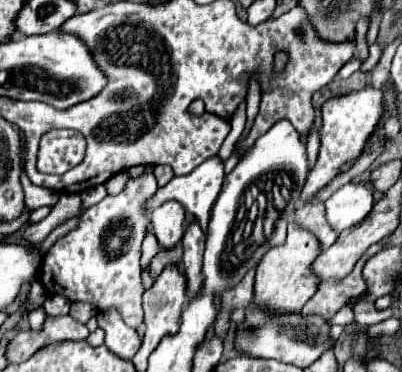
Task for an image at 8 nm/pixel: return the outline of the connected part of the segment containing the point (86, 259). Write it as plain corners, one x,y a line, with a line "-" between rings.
145,166
143,174
129,178
119,194
107,194
99,204
81,214
81,224
67,236
59,238
47,252
39,280
47,292
61,292
71,302
89,302
97,308
117,308
125,324
137,330
143,324
141,294
141,242
151,222
143,210
145,198
157,190
153,166

